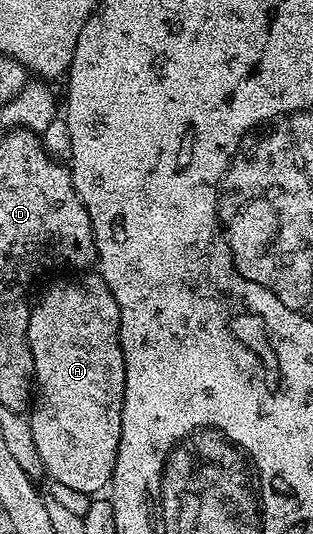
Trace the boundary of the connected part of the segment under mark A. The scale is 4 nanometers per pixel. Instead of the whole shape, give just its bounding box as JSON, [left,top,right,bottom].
[27,274,125,494]

